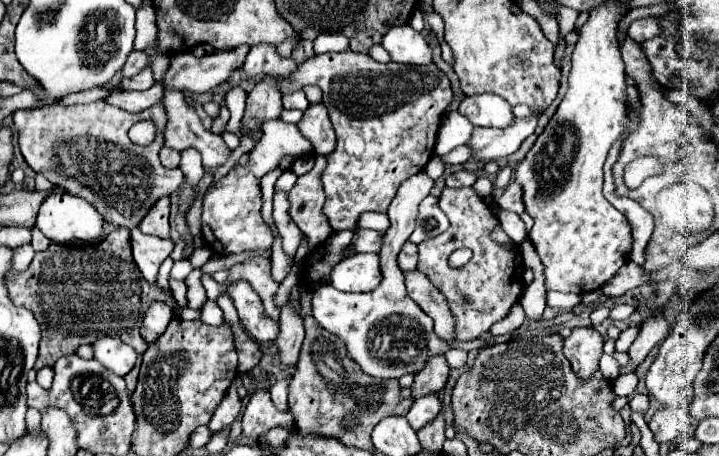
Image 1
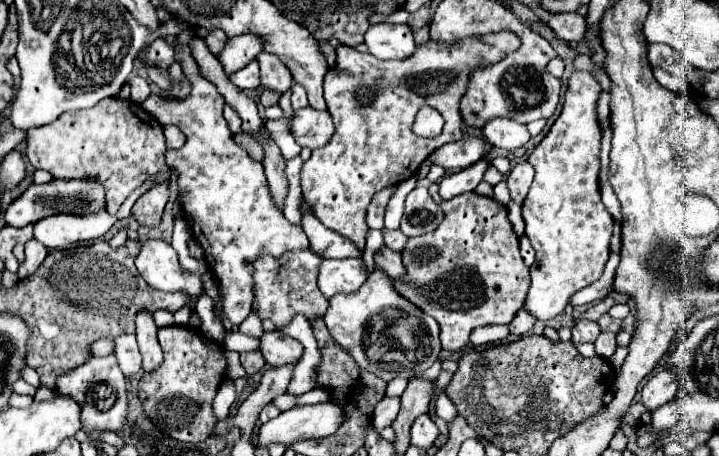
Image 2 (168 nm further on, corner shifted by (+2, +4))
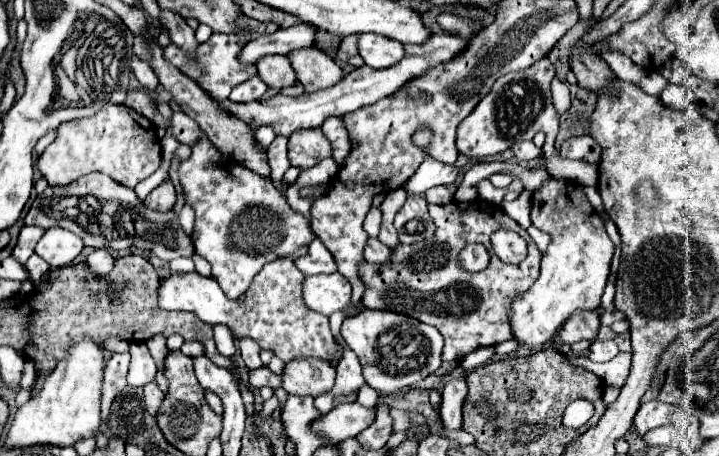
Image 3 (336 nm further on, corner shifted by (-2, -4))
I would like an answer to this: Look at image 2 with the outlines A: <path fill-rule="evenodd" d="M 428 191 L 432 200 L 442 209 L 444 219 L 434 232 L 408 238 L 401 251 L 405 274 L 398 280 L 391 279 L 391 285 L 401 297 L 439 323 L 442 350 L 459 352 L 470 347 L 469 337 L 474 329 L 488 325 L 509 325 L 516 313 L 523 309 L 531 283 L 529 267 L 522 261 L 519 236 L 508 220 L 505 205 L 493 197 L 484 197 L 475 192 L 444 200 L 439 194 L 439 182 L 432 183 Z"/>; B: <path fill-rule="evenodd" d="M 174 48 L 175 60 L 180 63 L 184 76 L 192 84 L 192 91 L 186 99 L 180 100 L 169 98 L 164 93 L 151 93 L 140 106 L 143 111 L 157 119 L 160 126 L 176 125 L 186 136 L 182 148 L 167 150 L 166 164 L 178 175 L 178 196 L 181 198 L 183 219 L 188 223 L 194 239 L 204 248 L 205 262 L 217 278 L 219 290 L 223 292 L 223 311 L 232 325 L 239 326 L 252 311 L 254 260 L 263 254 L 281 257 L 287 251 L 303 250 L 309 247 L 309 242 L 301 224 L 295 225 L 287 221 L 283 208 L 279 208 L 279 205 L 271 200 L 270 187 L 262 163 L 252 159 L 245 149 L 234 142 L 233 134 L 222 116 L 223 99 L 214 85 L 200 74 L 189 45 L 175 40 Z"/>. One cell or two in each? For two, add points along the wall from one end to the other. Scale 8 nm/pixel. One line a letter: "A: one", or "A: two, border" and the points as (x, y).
A: one
B: one

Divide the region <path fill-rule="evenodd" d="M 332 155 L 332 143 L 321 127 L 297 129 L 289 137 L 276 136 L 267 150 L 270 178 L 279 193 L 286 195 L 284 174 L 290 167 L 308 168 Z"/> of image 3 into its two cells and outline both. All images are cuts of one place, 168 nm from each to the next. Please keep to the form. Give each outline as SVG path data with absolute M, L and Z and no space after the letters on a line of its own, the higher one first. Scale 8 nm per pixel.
M321 127L297 129L287 138L287 154L294 167L306 170L332 155L332 143Z
M276 136L267 150L267 161L270 166L270 178L276 186L279 193L286 195L288 181L284 178L284 174L292 167L292 162L287 154L288 138Z

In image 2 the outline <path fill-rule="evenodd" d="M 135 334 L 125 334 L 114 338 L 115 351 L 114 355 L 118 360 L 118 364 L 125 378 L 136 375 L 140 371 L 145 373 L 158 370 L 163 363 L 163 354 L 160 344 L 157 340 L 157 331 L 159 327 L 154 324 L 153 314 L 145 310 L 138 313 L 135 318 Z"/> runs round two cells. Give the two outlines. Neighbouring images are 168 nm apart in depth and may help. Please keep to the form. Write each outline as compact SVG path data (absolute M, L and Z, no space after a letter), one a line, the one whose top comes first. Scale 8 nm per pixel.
M145 310L135 318L136 338L142 357L141 371L148 373L158 370L163 363L163 354L157 340L159 327L154 324L153 314Z
M125 334L115 337L114 355L125 378L141 371L142 357L138 348L136 334Z

